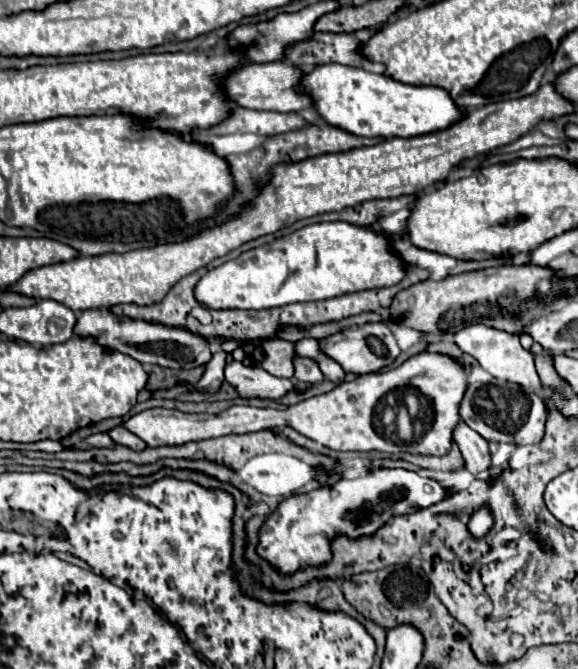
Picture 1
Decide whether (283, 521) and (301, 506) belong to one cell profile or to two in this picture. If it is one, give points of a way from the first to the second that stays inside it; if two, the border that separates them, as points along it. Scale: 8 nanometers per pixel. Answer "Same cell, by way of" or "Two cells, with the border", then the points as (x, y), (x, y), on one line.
Same cell, by way of (295, 503)

